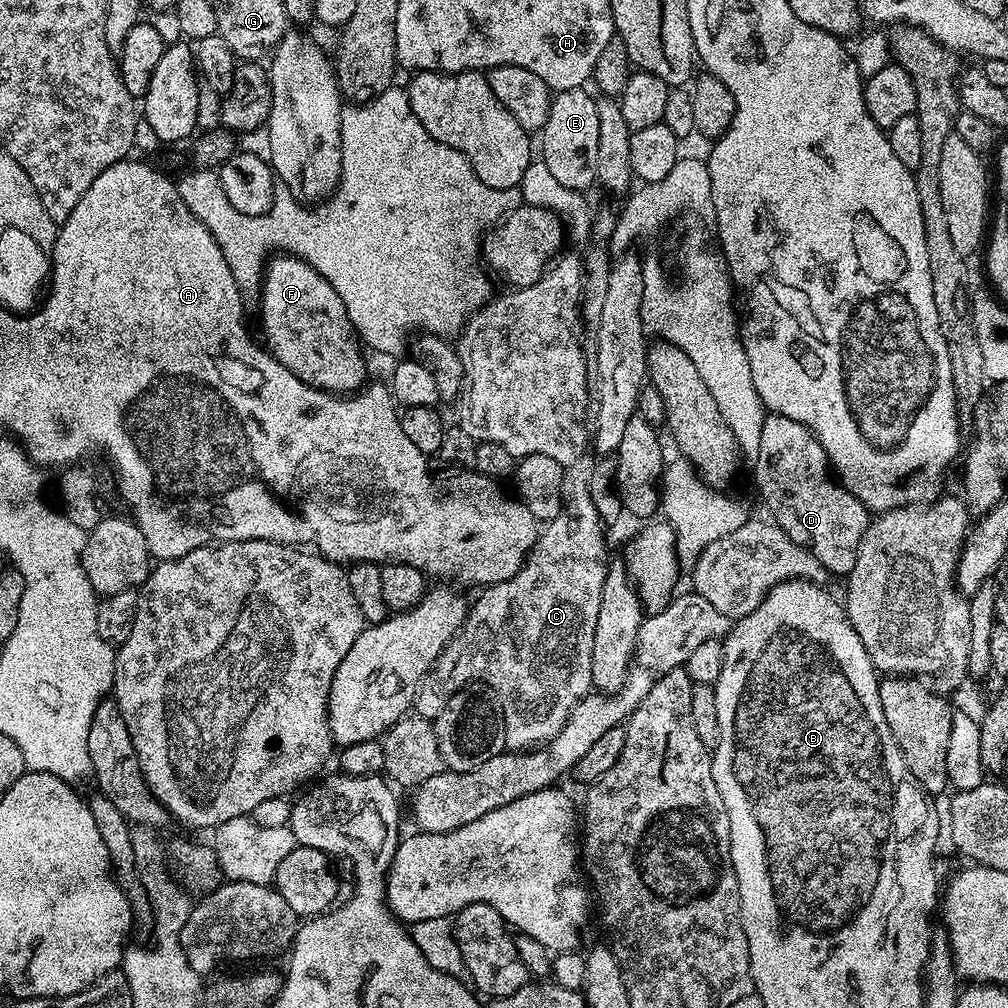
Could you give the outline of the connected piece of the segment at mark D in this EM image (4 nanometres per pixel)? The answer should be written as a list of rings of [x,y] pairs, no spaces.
[[[775,414],[765,415],[762,422],[762,439],[758,442],[758,458],[754,462],[756,468],[756,488],[760,491],[760,496],[764,499],[764,504],[768,507],[767,515],[774,523],[798,546],[807,548],[818,562],[833,577],[847,577],[849,572],[854,570],[854,562],[858,558],[858,542],[862,542],[862,534],[866,534],[870,523],[870,513],[868,507],[854,494],[850,494],[834,479],[830,471],[828,455],[826,450],[814,438],[814,434],[800,422],[794,422],[794,418],[786,418]]]

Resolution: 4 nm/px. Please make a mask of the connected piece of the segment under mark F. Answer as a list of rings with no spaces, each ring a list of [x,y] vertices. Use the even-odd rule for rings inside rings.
[[[273,255],[264,269],[264,278],[258,289],[259,296],[260,328],[268,335],[267,351],[278,362],[282,362],[290,374],[313,388],[321,388],[333,394],[352,394],[365,387],[364,356],[360,353],[362,341],[350,322],[350,314],[346,314],[346,306],[342,306],[342,298],[338,298],[334,286],[330,286],[330,282],[326,282],[318,270],[297,256]]]

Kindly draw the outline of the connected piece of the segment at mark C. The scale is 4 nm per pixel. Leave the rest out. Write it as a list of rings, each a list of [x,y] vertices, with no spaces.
[[[588,454],[579,456],[565,467],[560,512],[539,529],[536,545],[528,552],[524,565],[509,580],[479,589],[480,597],[471,601],[464,623],[457,628],[456,635],[448,641],[440,657],[433,662],[432,669],[416,687],[414,708],[419,715],[435,721],[438,713],[450,702],[452,693],[479,682],[500,705],[507,747],[531,750],[555,740],[575,704],[590,692],[594,630],[598,630],[598,606],[602,606],[602,586],[610,567],[608,544],[604,541],[605,525],[590,498],[590,474],[595,469],[596,460]]]

